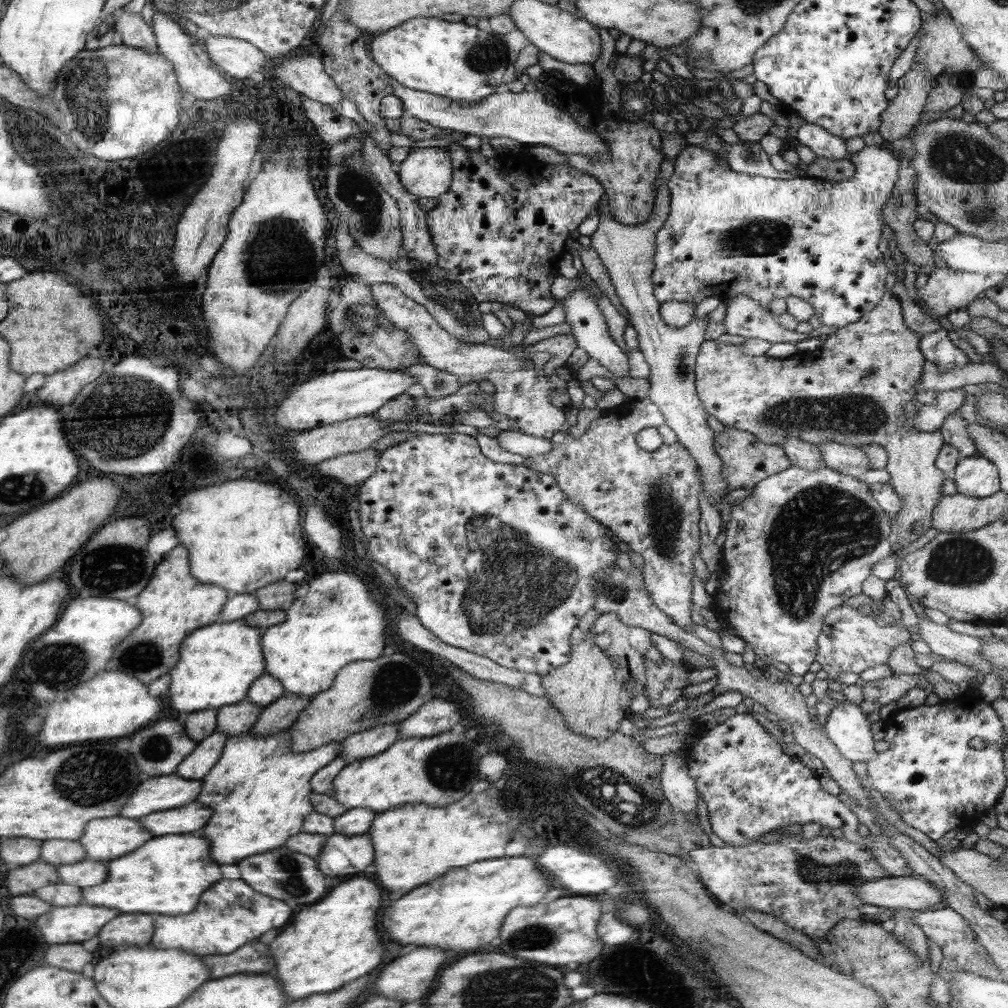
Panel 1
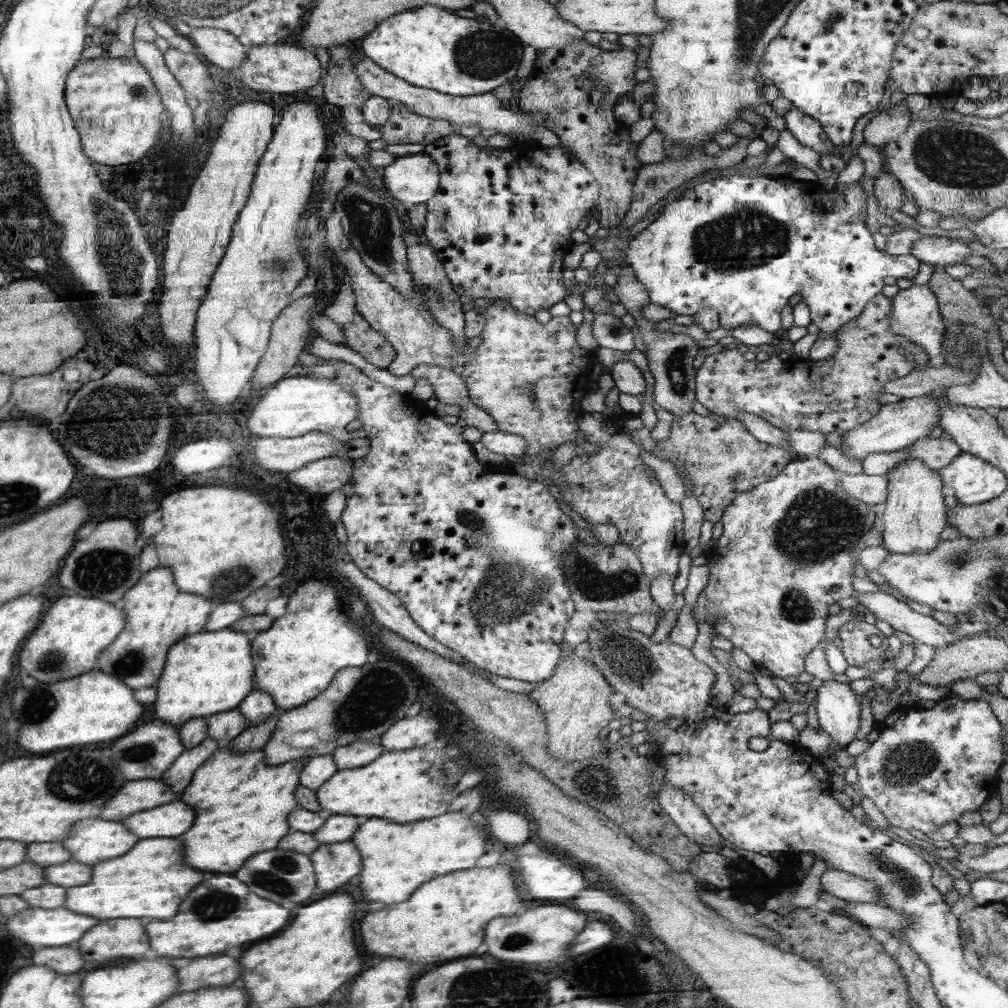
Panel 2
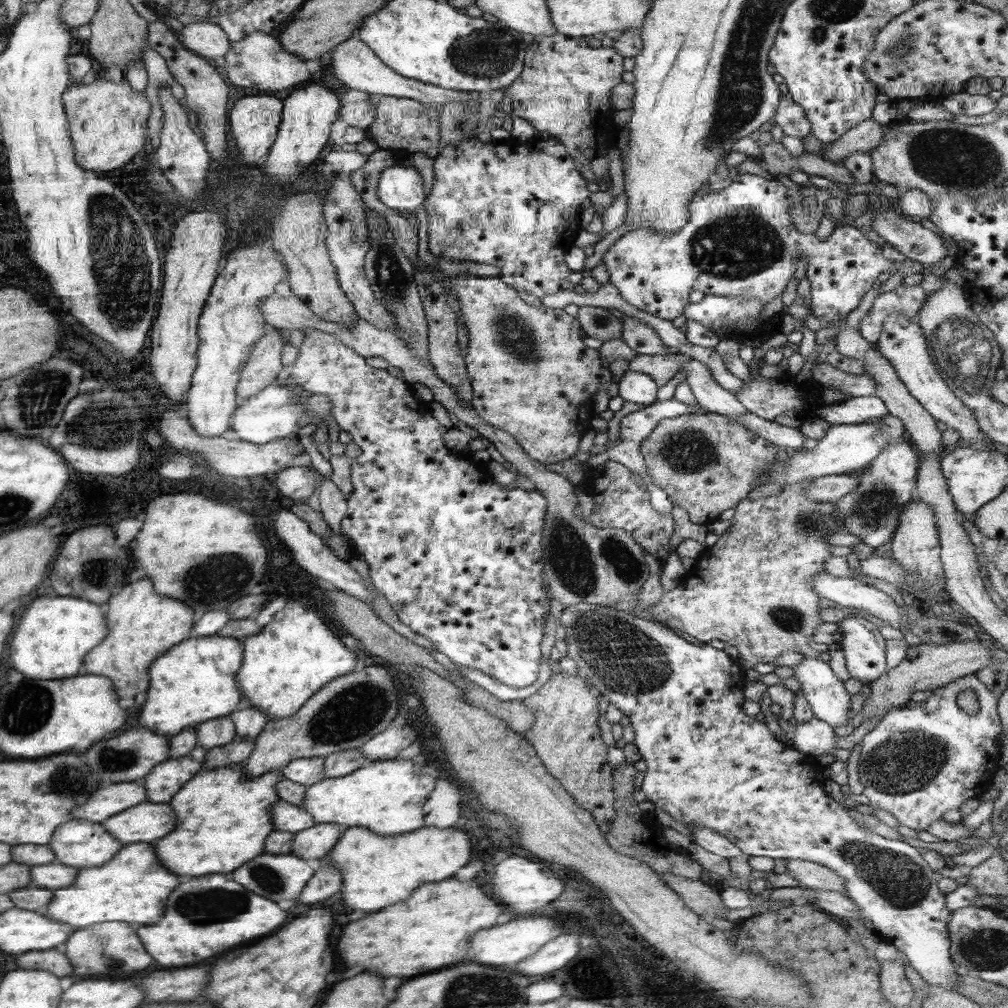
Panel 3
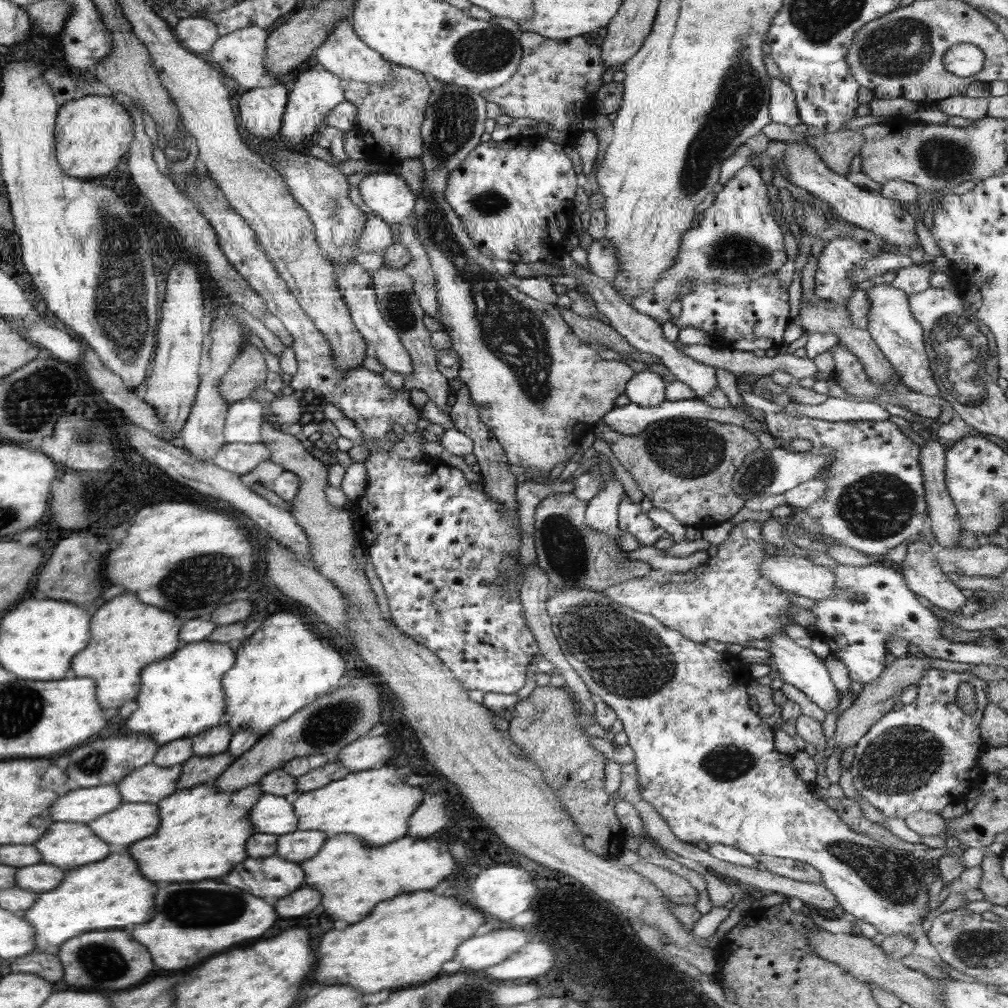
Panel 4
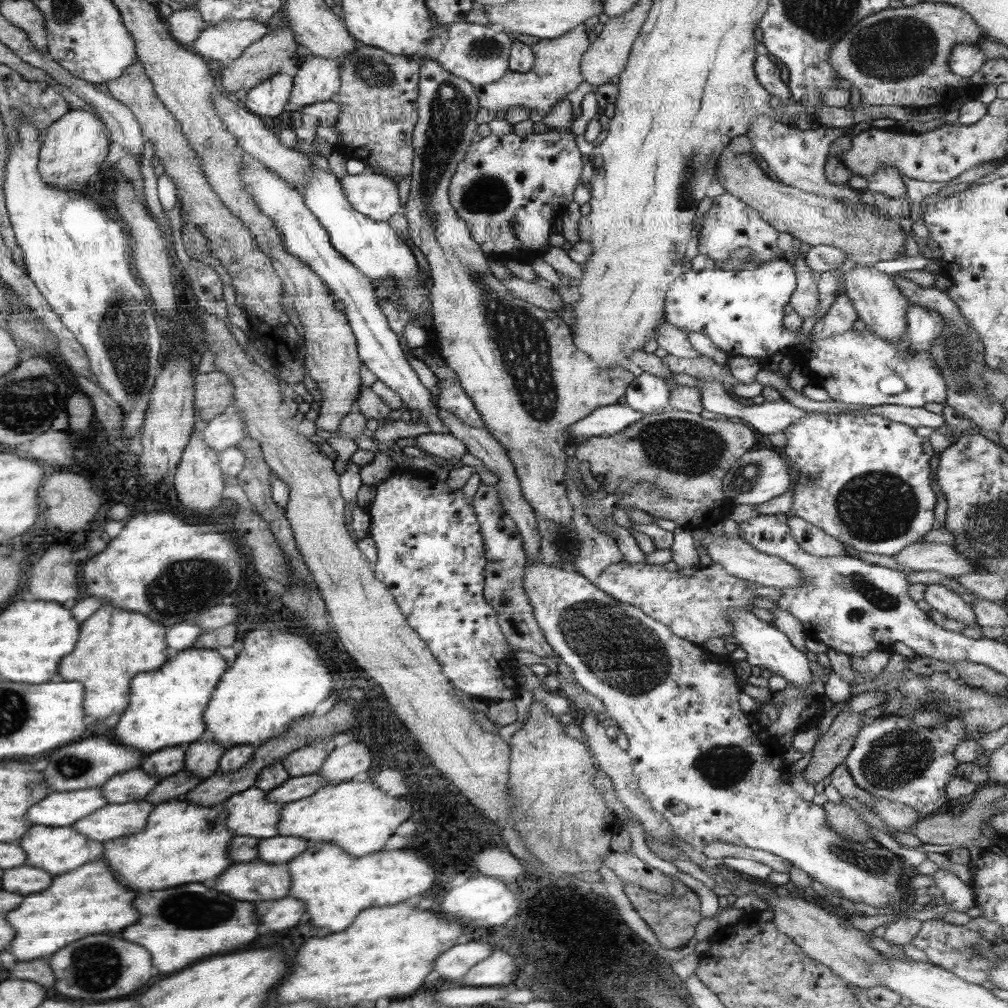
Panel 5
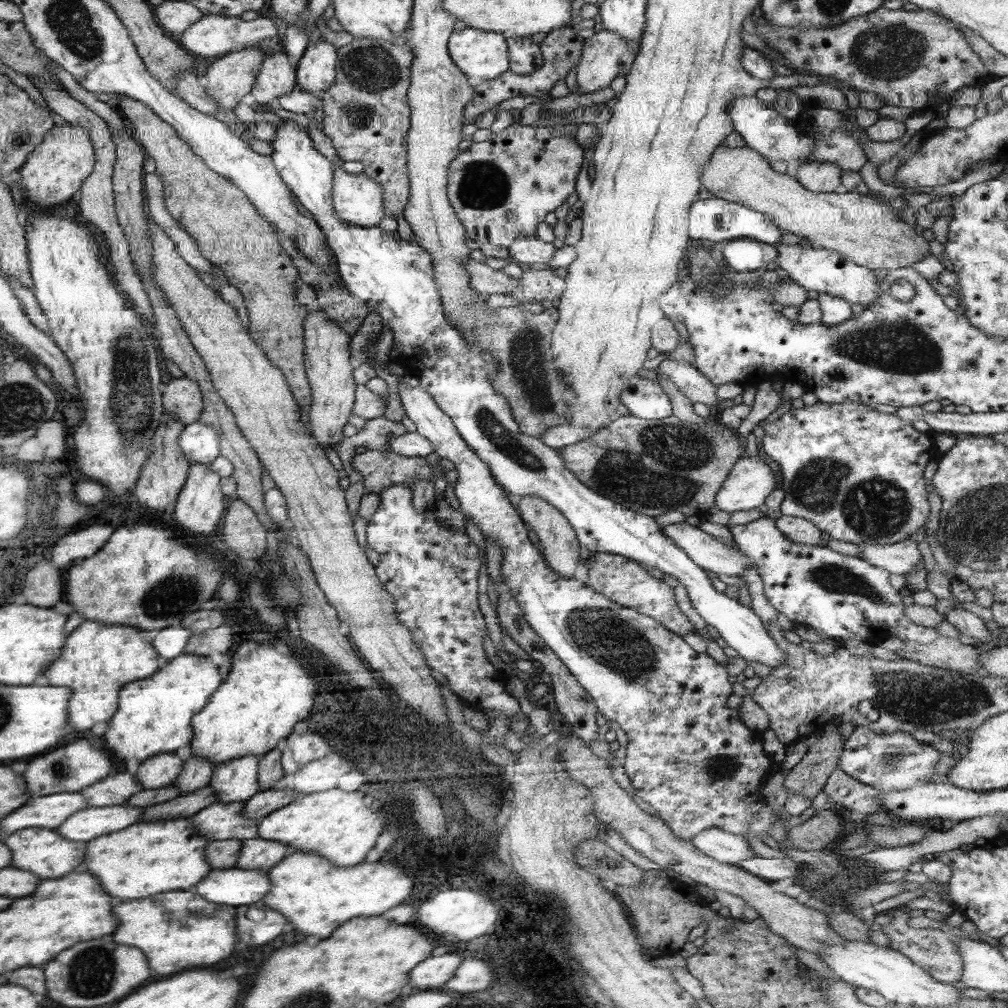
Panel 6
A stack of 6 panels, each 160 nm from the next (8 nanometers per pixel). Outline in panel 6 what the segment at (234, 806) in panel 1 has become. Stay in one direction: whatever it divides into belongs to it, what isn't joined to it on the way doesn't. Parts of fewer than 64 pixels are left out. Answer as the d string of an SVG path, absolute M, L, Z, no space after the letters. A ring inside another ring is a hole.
M175 818L162 822L138 822L120 834L108 834L88 842L88 858L84 866L100 878L102 886L116 898L136 900L158 892L190 890L196 882L210 874L204 848L208 840L198 836L192 818Z

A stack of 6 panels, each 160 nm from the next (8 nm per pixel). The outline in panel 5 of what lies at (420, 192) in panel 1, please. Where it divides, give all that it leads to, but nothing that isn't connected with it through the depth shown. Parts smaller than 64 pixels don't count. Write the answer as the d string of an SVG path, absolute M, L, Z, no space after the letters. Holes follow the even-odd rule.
M365 171L356 177L347 175L342 185L352 206L370 218L387 221L395 214L404 214L398 184L387 174Z

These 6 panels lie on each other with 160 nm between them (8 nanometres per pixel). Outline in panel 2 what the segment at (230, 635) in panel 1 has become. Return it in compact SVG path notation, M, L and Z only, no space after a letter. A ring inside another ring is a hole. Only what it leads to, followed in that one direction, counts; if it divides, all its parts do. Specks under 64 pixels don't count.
M225 628L191 634L172 645L167 658L164 678L156 686L158 700L154 702L154 714L158 720L175 727L193 718L238 709L255 688L252 647L245 632Z

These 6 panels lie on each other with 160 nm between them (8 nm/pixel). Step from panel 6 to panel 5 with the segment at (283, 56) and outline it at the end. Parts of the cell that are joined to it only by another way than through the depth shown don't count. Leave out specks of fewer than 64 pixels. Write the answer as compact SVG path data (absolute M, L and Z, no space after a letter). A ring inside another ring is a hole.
M280 71L247 92L245 107L258 116L274 118L289 108L293 89L294 78Z

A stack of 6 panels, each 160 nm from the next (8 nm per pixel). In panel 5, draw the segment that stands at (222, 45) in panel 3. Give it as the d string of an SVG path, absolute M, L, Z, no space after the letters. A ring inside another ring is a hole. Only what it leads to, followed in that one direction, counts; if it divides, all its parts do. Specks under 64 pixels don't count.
M183 8L174 10L166 18L171 33L176 39L184 43L184 46L192 47L199 36L207 27L207 22L202 18L201 12L195 8Z

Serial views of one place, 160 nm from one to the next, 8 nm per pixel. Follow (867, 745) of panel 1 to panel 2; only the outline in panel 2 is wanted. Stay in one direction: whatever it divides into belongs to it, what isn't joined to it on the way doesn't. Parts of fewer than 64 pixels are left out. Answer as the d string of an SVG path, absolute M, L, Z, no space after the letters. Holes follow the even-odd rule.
M834 679L823 680L822 687L816 692L819 726L836 742L838 749L846 749L852 740L856 740L856 732L860 728L861 704L857 694L849 684Z

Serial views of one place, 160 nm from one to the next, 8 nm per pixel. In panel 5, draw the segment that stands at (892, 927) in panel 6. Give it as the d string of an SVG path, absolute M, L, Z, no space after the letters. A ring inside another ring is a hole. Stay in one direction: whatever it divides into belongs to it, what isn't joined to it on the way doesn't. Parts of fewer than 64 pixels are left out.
M930 919L922 923L919 933L912 939L912 944L920 950L924 950L927 958L933 965L939 966L948 972L952 972L958 978L966 982L981 985L988 982L991 970L1001 958L1002 948L997 944L990 945L991 936L982 930L971 930L967 925L952 924L943 919Z

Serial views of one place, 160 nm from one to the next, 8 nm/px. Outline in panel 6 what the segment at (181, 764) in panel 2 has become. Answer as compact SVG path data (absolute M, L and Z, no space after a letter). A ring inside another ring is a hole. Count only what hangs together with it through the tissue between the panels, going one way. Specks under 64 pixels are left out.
M128 772L107 776L103 781L95 782L81 793L88 798L90 807L124 805L129 798L142 791L140 781Z

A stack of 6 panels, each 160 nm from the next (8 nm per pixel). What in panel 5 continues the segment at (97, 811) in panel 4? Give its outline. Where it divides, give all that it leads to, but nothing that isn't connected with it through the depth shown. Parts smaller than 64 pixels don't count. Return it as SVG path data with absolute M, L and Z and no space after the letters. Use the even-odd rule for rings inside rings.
M100 787L76 792L52 792L44 798L44 802L32 806L32 814L28 814L28 818L42 826L70 826L72 822L103 809L108 803Z

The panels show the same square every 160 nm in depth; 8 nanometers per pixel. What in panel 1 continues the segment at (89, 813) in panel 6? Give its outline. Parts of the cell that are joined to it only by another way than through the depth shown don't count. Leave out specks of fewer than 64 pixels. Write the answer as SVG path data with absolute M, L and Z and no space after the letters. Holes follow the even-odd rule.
M194 802L176 810L150 814L140 822L144 822L144 828L152 830L156 836L164 836L164 834L184 834L184 832L204 830L210 816L212 816L212 810L208 806Z

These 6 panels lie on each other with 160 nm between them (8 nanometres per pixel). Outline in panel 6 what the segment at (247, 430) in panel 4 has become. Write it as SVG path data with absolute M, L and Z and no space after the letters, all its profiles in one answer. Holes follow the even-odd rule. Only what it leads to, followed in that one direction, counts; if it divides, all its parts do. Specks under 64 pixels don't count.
M202 422L193 423L179 438L180 448L189 462L209 465L220 455L218 432Z

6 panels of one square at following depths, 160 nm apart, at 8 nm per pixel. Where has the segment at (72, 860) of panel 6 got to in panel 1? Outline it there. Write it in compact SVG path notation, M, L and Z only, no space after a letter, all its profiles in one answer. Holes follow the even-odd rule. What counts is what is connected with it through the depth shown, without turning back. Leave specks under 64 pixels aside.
M114 816L88 822L88 834L84 834L80 842L88 846L90 860L114 860L128 852L134 852L150 838L154 838L154 834L142 828L138 820Z

